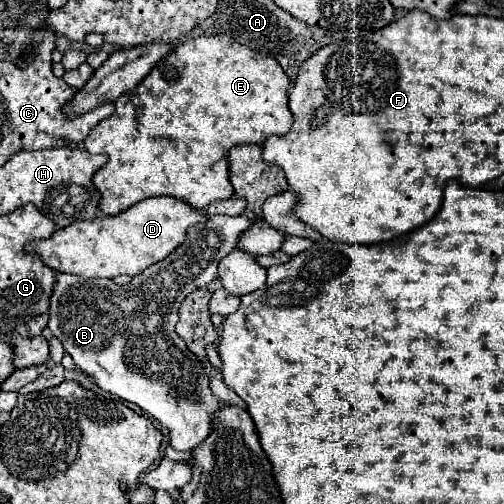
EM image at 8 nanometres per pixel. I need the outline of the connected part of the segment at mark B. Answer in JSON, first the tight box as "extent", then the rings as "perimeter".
{"extent":[48,216,252,450],"perimeter":[[[210,216],[208,222],[190,228],[184,244],[180,244],[170,256],[152,264],[124,286],[104,278],[86,280],[70,274],[56,276],[48,322],[52,334],[64,344],[64,350],[74,358],[76,366],[90,374],[102,390],[140,406],[162,426],[166,426],[170,430],[170,444],[174,450],[194,450],[198,444],[202,444],[212,432],[214,416],[220,410],[220,402],[208,386],[210,376],[206,374],[202,362],[186,348],[184,340],[174,330],[178,322],[178,308],[190,292],[216,278],[218,262],[230,250],[234,250],[234,240],[250,224],[252,222],[246,216]]]}

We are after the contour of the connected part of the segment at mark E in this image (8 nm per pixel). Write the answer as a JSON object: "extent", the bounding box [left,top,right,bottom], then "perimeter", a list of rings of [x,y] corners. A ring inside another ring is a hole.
{"extent":[84,34,290,214],"perimeter":[[[228,34],[198,36],[176,46],[150,70],[138,88],[114,102],[116,112],[98,122],[84,140],[88,152],[108,154],[108,164],[94,176],[94,186],[102,194],[100,210],[104,214],[120,214],[150,196],[174,196],[198,210],[204,210],[210,202],[232,198],[228,166],[216,168],[216,164],[228,158],[232,146],[264,144],[266,138],[284,136],[290,130],[288,90],[290,78],[272,56],[250,50]]]}

